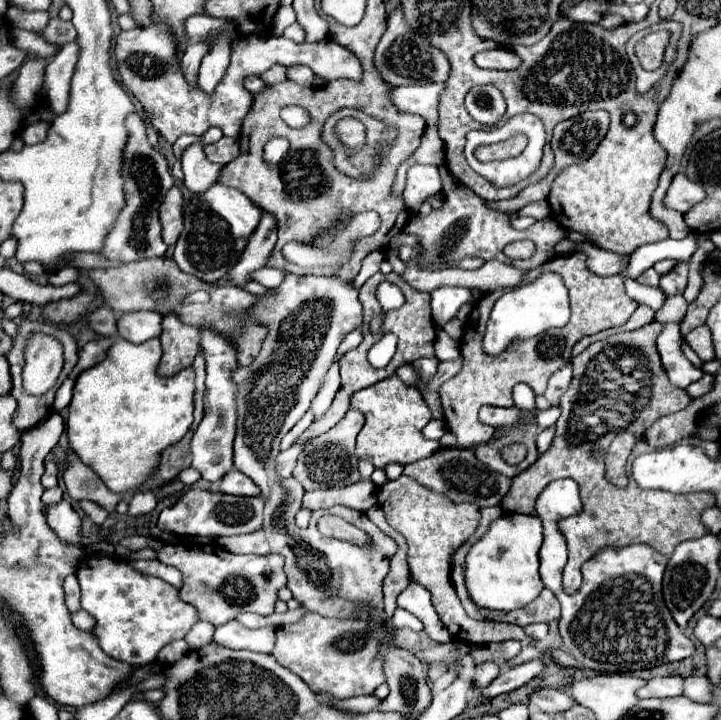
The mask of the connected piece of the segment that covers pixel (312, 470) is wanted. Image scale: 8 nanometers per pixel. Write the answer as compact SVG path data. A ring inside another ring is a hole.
M350 408L346 412L346 416L326 434L314 438L304 452L298 458L294 476L296 480L300 480L300 484L304 484L306 490L318 490L318 488L328 488L328 486L338 486L344 488L348 484L354 484L360 480L358 474L358 460L354 454L354 444L356 444L356 436L364 426L364 416L362 412Z

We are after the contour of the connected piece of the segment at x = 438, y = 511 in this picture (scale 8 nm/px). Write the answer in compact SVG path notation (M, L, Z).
M400 476L398 480L388 482L380 488L380 506L384 508L388 516L388 524L392 524L392 528L402 532L410 546L408 550L410 578L420 582L432 592L432 604L456 642L468 642L476 646L490 644L490 642L504 642L504 640L538 644L534 638L524 634L524 628L516 624L470 618L464 612L460 598L456 596L456 590L450 580L450 558L474 534L480 522L480 508L476 504L454 504L452 506L452 502L448 502L442 492L428 490L422 484L416 484L416 480L410 480L408 476Z

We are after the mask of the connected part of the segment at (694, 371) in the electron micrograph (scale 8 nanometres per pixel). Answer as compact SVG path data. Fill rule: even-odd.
M668 322L664 324L662 334L658 336L658 352L662 356L662 366L678 388L686 388L688 384L700 380L704 372L690 364L690 360L680 350L680 330L678 324Z

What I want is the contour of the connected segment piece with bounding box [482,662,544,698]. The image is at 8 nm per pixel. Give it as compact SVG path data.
M526 662L526 664L514 666L514 668L502 670L496 676L496 680L492 680L490 686L482 690L482 694L486 698L494 698L498 694L506 694L510 690L516 690L516 688L524 686L528 680L532 680L534 676L538 676L542 670L544 670L544 664L542 662Z

